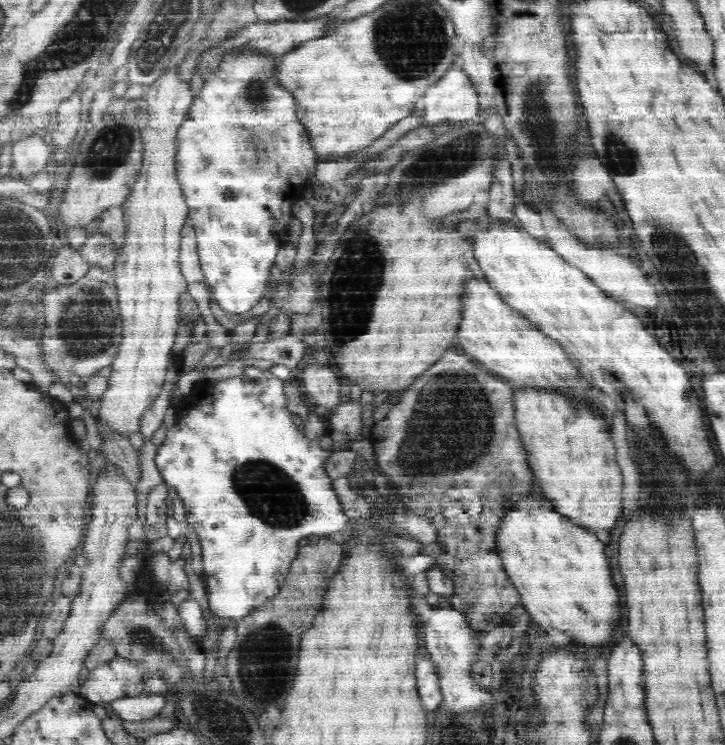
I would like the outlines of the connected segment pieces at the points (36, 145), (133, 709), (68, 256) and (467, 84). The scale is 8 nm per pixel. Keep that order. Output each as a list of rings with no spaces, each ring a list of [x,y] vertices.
[[[37,132],[28,134],[13,144],[14,169],[26,178],[46,167],[53,150],[54,146],[46,144],[44,137],[42,138]]]
[[[142,693],[136,696],[122,696],[110,701],[110,706],[123,720],[142,720],[160,714],[164,708],[166,695]]]
[[[68,242],[54,256],[52,274],[54,274],[54,280],[58,284],[72,284],[72,282],[76,282],[80,276],[84,276],[88,272],[90,264],[88,264],[88,259],[84,254],[80,252],[80,248],[78,246],[78,250],[76,250],[76,247]]]
[[[453,64],[442,78],[433,84],[420,99],[425,111],[425,124],[444,120],[469,122],[478,114],[477,82],[459,64]]]

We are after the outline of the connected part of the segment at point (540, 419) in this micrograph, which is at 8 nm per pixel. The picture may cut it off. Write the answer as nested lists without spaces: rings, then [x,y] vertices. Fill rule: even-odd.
[[[522,388],[516,396],[516,426],[522,436],[522,444],[528,454],[530,468],[534,470],[534,476],[538,488],[538,496],[542,494],[554,510],[558,510],[562,516],[566,516],[572,524],[582,526],[584,530],[594,533],[597,536],[606,537],[612,528],[622,518],[622,472],[620,466],[614,460],[616,454],[615,444],[607,432],[607,426],[599,416],[593,412],[584,410],[581,406],[571,404],[560,394],[550,394],[542,390]]]

